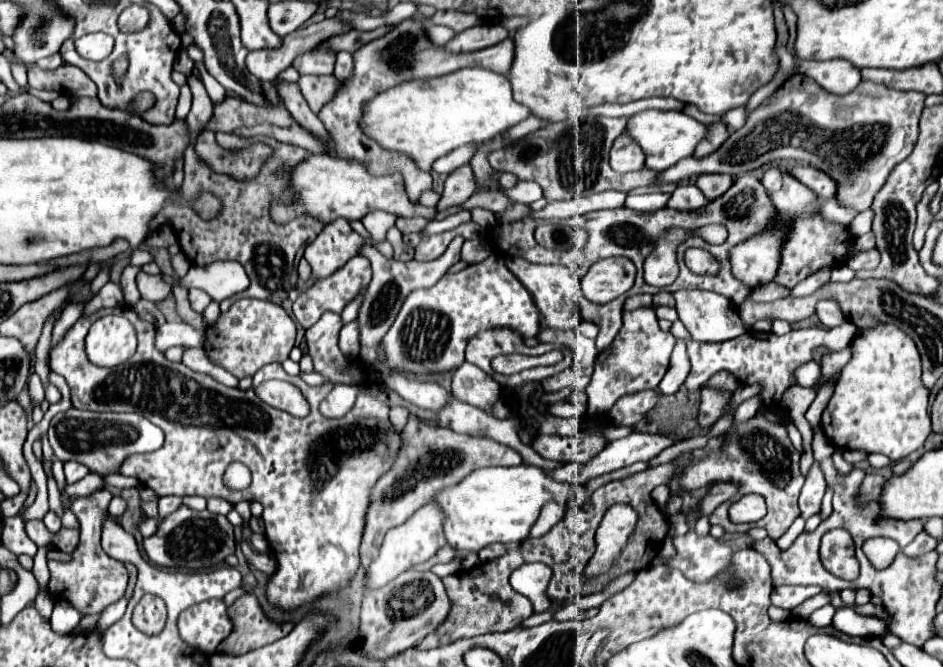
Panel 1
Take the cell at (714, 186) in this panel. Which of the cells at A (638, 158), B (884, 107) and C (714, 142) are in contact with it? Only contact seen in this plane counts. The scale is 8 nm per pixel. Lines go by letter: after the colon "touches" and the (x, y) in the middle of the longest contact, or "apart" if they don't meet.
A: apart
B: touches (718, 173)
C: apart

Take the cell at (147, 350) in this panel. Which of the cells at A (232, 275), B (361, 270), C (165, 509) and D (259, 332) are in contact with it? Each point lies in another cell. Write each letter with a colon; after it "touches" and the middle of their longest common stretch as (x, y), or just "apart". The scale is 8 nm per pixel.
A: apart
B: touches (322, 314)
C: touches (172, 495)
D: touches (265, 364)

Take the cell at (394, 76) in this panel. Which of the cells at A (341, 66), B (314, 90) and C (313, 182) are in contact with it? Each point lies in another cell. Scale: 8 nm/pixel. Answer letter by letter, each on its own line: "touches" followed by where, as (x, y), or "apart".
A: touches (351, 70)
B: touches (330, 97)
C: touches (361, 161)

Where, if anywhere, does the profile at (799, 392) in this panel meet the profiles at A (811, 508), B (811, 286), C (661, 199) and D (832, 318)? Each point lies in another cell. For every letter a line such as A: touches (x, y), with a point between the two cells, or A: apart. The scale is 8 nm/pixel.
A: touches (809, 467)
B: apart
C: apart
D: apart

